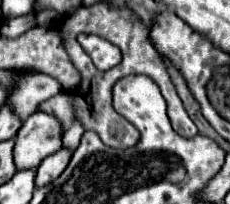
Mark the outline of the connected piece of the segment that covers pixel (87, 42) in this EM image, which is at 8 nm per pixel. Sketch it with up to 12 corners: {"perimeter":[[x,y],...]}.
{"perimeter":[[78,35],[96,69],[118,65],[122,53],[98,35]]}

